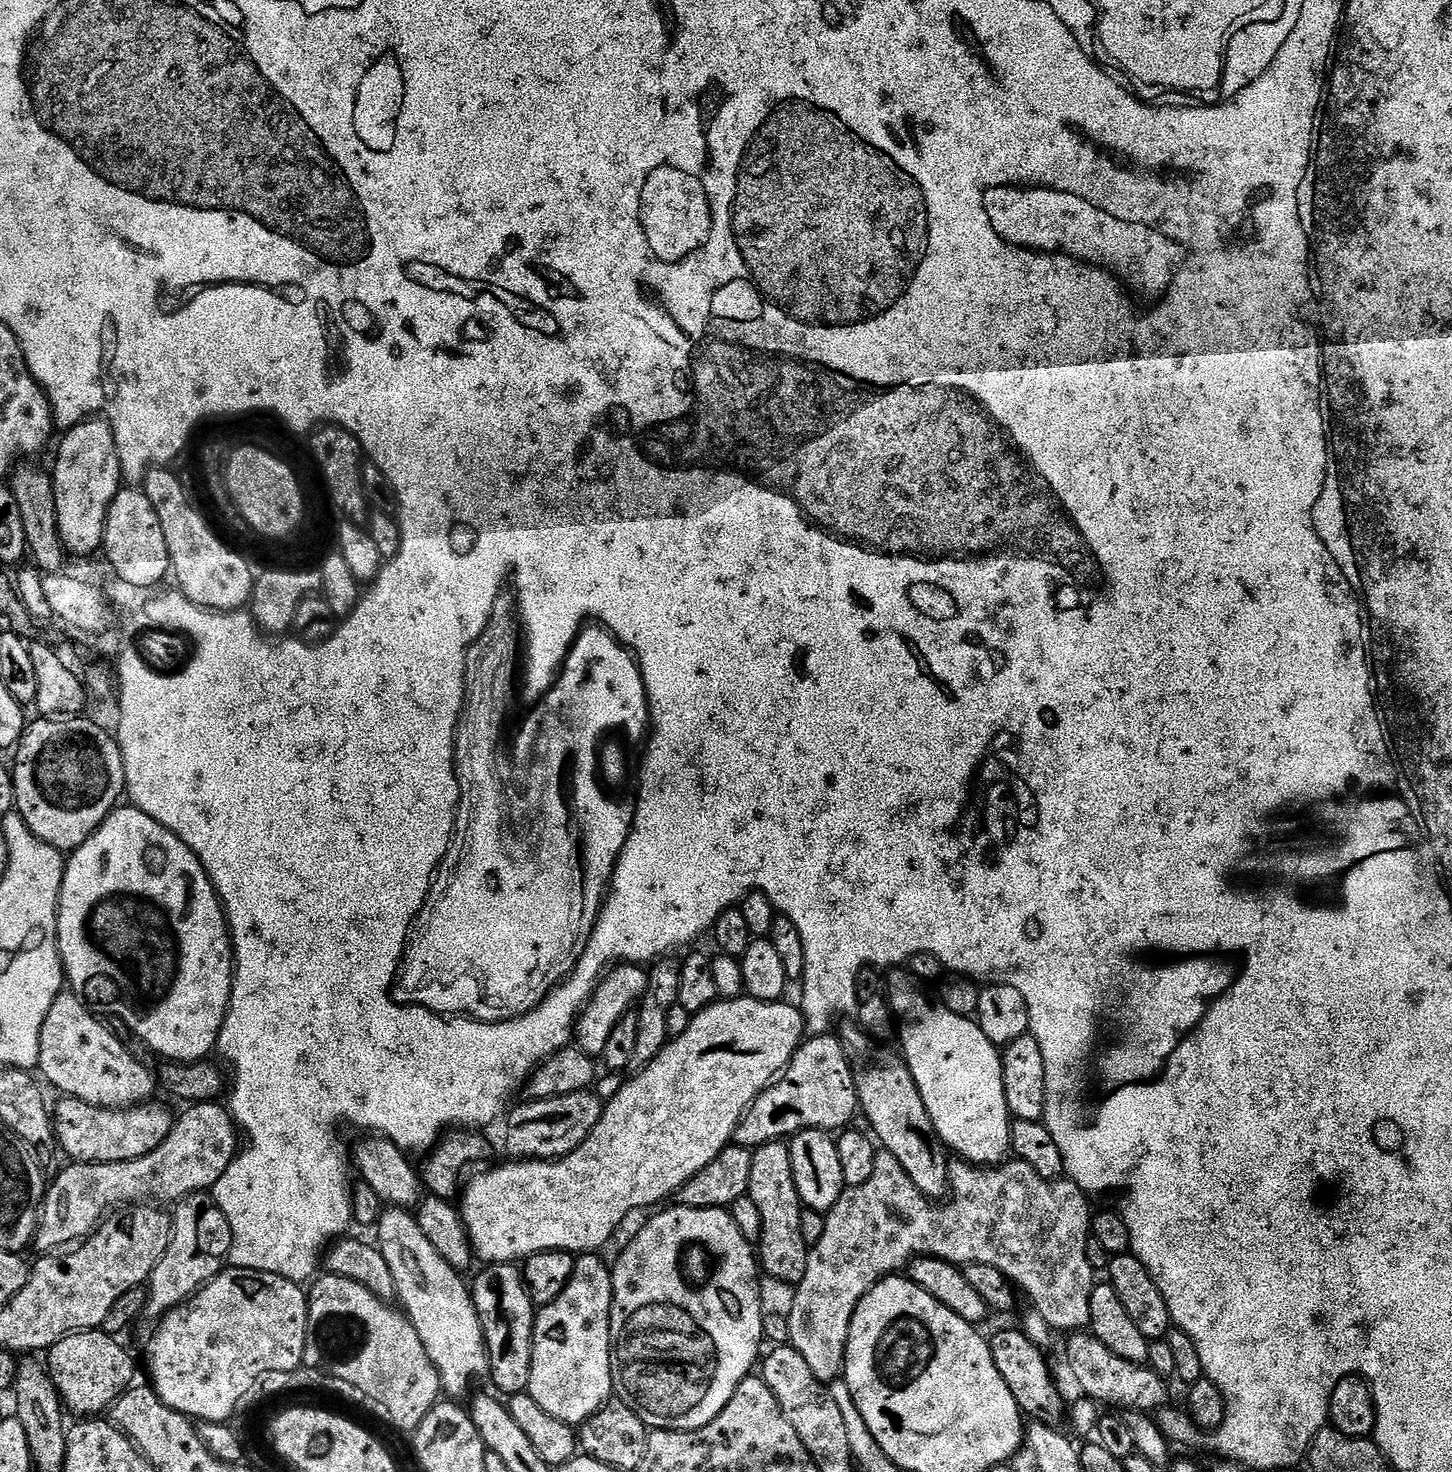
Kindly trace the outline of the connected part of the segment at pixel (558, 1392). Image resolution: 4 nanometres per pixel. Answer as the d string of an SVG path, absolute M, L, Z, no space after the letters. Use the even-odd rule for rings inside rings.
M584 1254L576 1260L570 1282L562 1294L537 1311L532 1335L532 1365L527 1393L546 1414L562 1422L579 1426L607 1404L614 1396L612 1362L614 1359L614 1321L612 1318L612 1273L609 1265L599 1260L599 1255Z

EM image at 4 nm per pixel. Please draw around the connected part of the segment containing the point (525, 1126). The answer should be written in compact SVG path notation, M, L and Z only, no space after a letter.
M573 1090L565 1096L550 1096L547 1100L523 1103L507 1113L508 1129L504 1132L509 1157L518 1160L559 1160L561 1156L570 1154L582 1146L584 1139L594 1130L605 1105L605 1101L599 1100L594 1093L580 1090Z

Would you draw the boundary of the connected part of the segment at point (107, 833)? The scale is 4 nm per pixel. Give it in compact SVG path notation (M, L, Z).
M131 806L113 808L98 826L95 834L67 857L60 891L60 910L57 914L57 941L60 944L60 960L64 964L67 987L81 1000L97 1009L105 1008L110 1015L117 1016L150 1051L165 1056L163 1058L165 1061L194 1064L211 1057L208 1055L217 1047L220 1031L228 1013L228 1003L232 997L234 949L224 914L224 905L220 903L220 895L212 885L212 880L201 866L199 858L190 850L190 846L186 846L186 842L178 839L169 828L162 827L158 822L154 822L154 818L150 818L137 808Z

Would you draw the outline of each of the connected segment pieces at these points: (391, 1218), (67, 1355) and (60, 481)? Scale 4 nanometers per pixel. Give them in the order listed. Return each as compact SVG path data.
M391 1206L385 1207L383 1211L381 1211L379 1220L377 1221L374 1227L374 1233L376 1233L376 1237L374 1237L374 1243L377 1248L379 1248L380 1253L382 1254L382 1258L386 1258L386 1266L390 1266L390 1274L394 1274L394 1286L396 1287L396 1294L399 1300L399 1303L404 1303L402 1305L403 1311L406 1313L408 1317L408 1321L414 1326L414 1330L418 1330L418 1338L422 1338L422 1346L424 1347L424 1352L430 1358L430 1362L432 1365L438 1370L438 1374L440 1375L440 1386L441 1389L445 1393L448 1392L449 1397L452 1398L460 1398L456 1396L464 1396L468 1392L468 1387L472 1384L472 1379L475 1376L480 1376L489 1371L489 1363L488 1363L488 1343L484 1340L484 1331L482 1330L482 1326L480 1325L480 1319L478 1318L478 1314L476 1313L476 1308L472 1305L472 1293L470 1291L469 1285L466 1283L464 1285L464 1280L459 1271L457 1269L450 1267L446 1262L446 1258L442 1258L442 1254L438 1254L438 1250L434 1245L432 1245L433 1237L429 1235L427 1232L424 1233L424 1228L419 1224L418 1221L412 1217L413 1213L411 1211L402 1209L402 1208L393 1208Z
M103 1330L71 1332L47 1349L46 1367L63 1405L78 1418L98 1416L133 1385L136 1364L117 1337Z
M89 418L67 429L56 452L56 465L50 468L57 524L64 547L74 557L99 553L104 542L104 527L112 499L120 493L122 473L114 430L103 418Z

